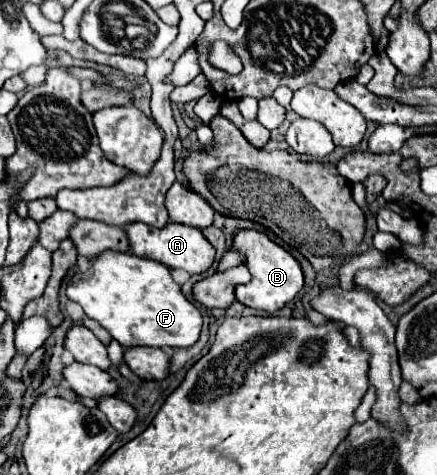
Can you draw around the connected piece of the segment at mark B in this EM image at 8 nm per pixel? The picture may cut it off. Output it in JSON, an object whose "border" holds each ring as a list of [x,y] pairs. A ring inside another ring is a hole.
{"border":[[[240,229],[232,239],[232,249],[238,249],[244,255],[244,265],[252,275],[250,283],[236,287],[236,299],[240,303],[262,311],[278,311],[302,291],[304,273],[300,263],[292,253],[268,239],[268,235],[256,229]]]}

